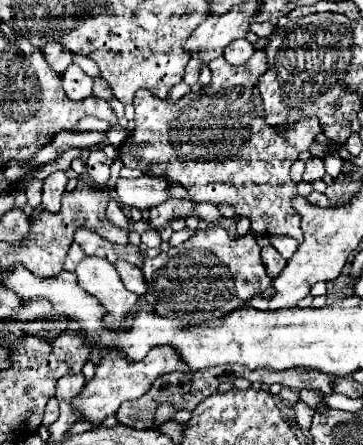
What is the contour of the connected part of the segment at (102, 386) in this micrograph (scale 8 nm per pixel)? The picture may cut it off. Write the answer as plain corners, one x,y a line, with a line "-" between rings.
170,346
152,348
144,360
132,362
132,364
126,362
120,354
110,352
110,354
106,354
106,356
102,358
102,362
98,364
96,376
94,376
90,382
86,382
86,386
82,388
82,392
72,400
76,418
88,420
90,424
98,426
98,424
104,422
104,418
116,414
116,410
120,408
122,402
134,400
134,398
142,396
144,392
148,392
150,384
154,384
154,380
156,380
158,376
164,376
164,374
174,372
174,370
186,370
186,366
180,362
178,354
176,354

